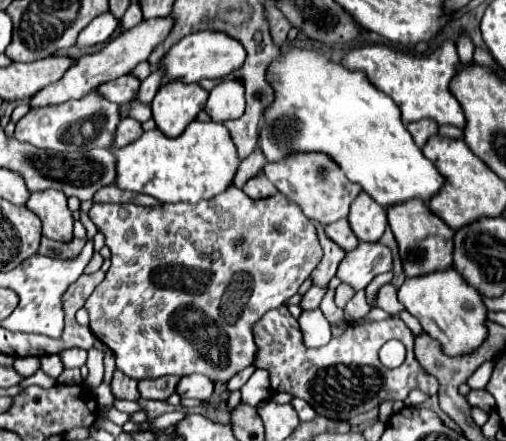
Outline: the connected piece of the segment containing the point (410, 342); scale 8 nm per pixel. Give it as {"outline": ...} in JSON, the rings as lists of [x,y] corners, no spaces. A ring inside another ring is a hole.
{"outline":[[[282,305],[268,311],[254,325],[256,339],[256,359],[254,365],[270,373],[272,391],[286,391],[294,397],[308,401],[318,415],[328,419],[352,419],[378,407],[388,399],[406,399],[412,389],[420,389],[428,395],[436,395],[438,381],[422,371],[414,357],[414,335],[404,325],[402,319],[394,317],[390,321],[364,321],[350,323],[340,337],[332,337],[328,345],[306,349],[298,321]],[[398,339],[406,345],[406,361],[398,369],[386,369],[378,361],[378,349],[388,341]]]}

